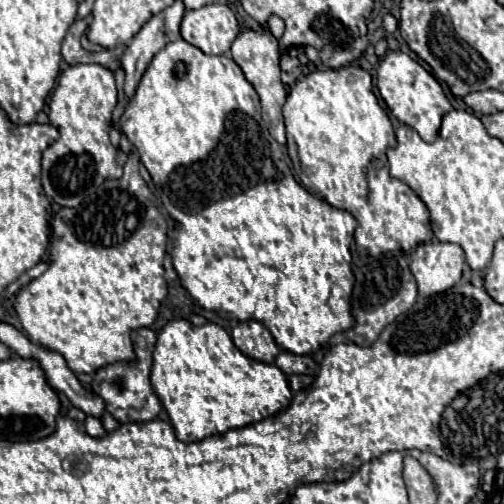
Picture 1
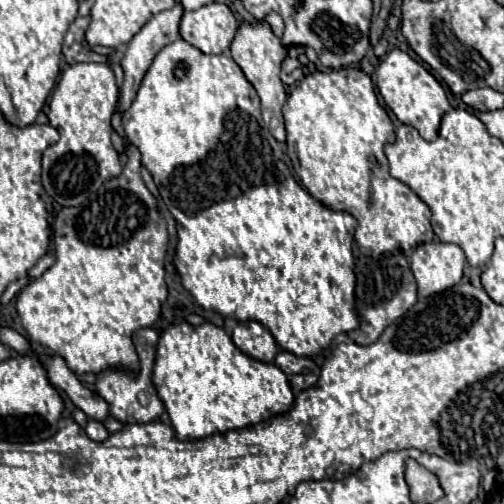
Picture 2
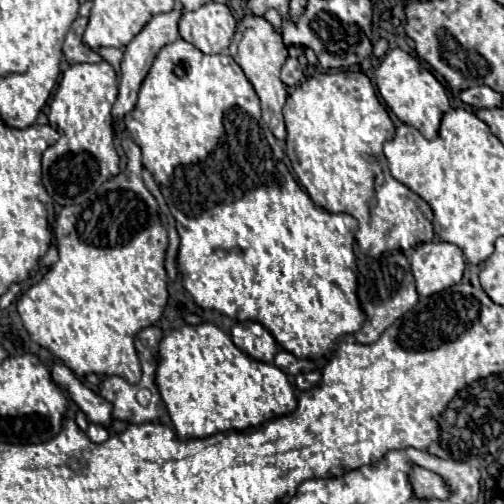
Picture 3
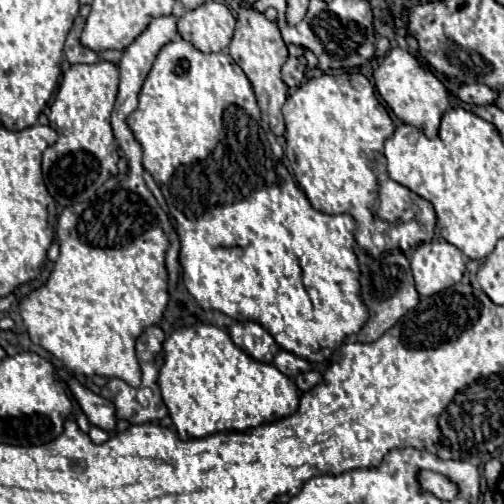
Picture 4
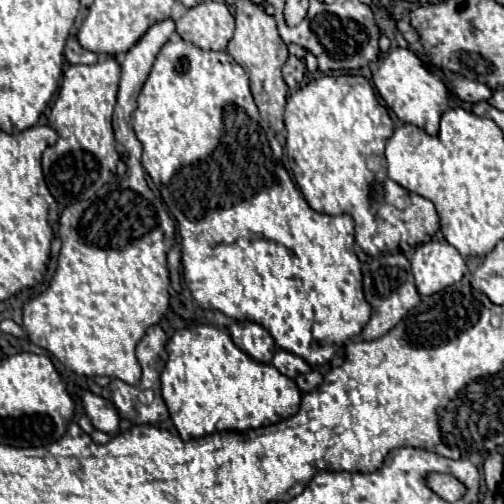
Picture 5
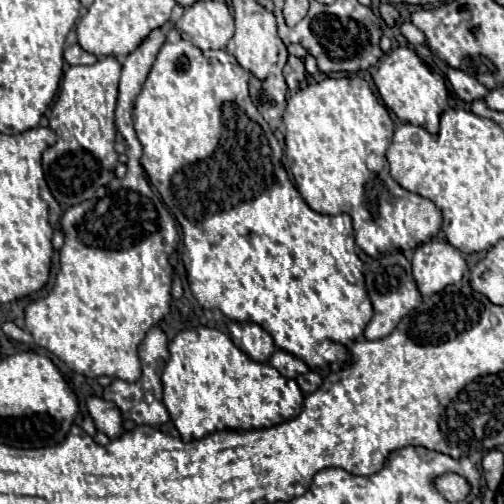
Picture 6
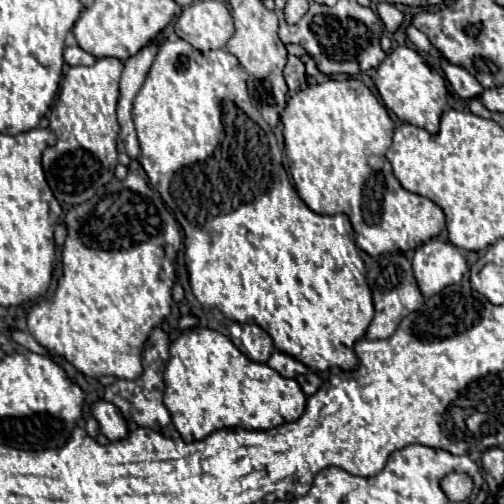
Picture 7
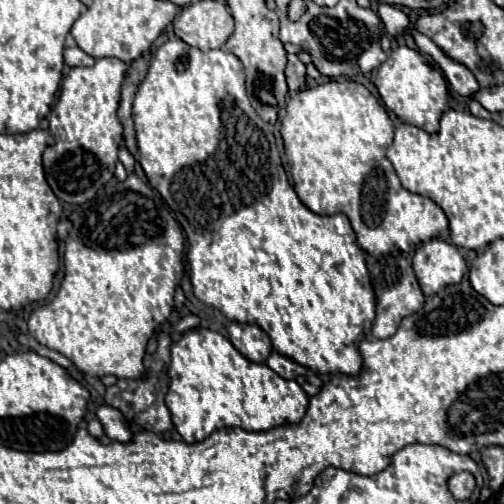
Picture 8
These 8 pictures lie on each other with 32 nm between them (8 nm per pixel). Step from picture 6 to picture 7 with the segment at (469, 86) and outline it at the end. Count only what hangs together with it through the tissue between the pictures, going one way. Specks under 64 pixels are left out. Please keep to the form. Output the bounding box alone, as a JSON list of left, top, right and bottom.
[440,58,484,100]

